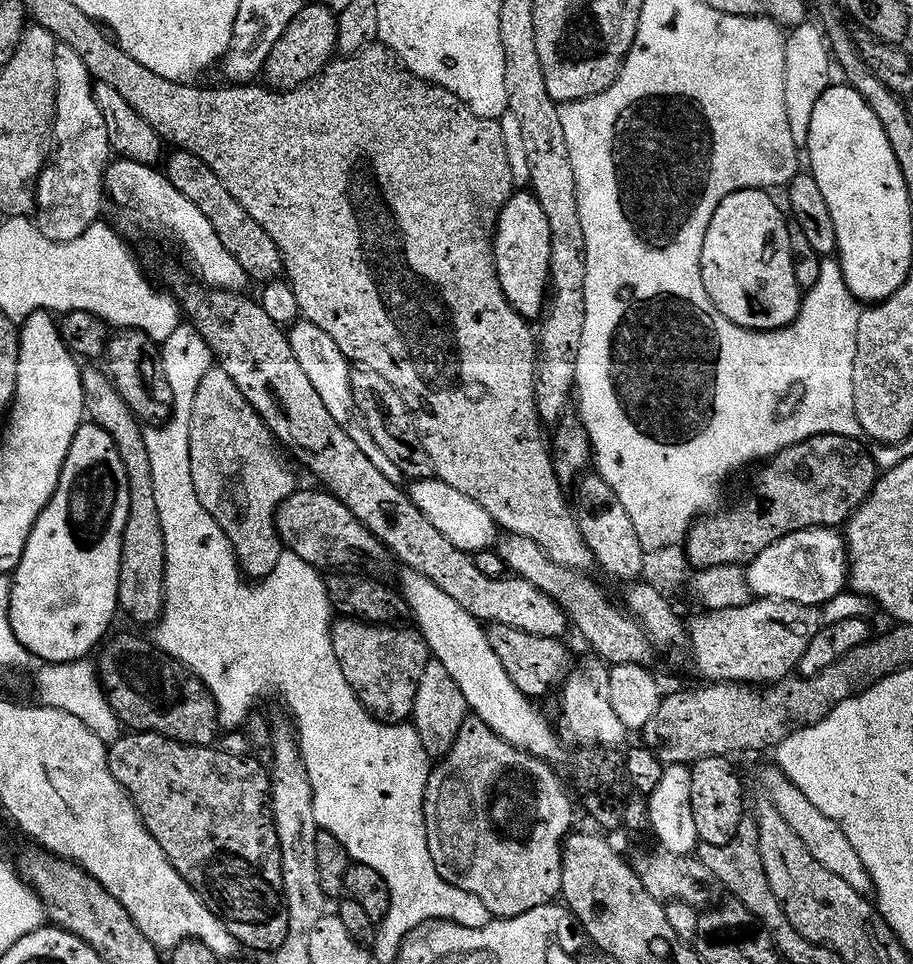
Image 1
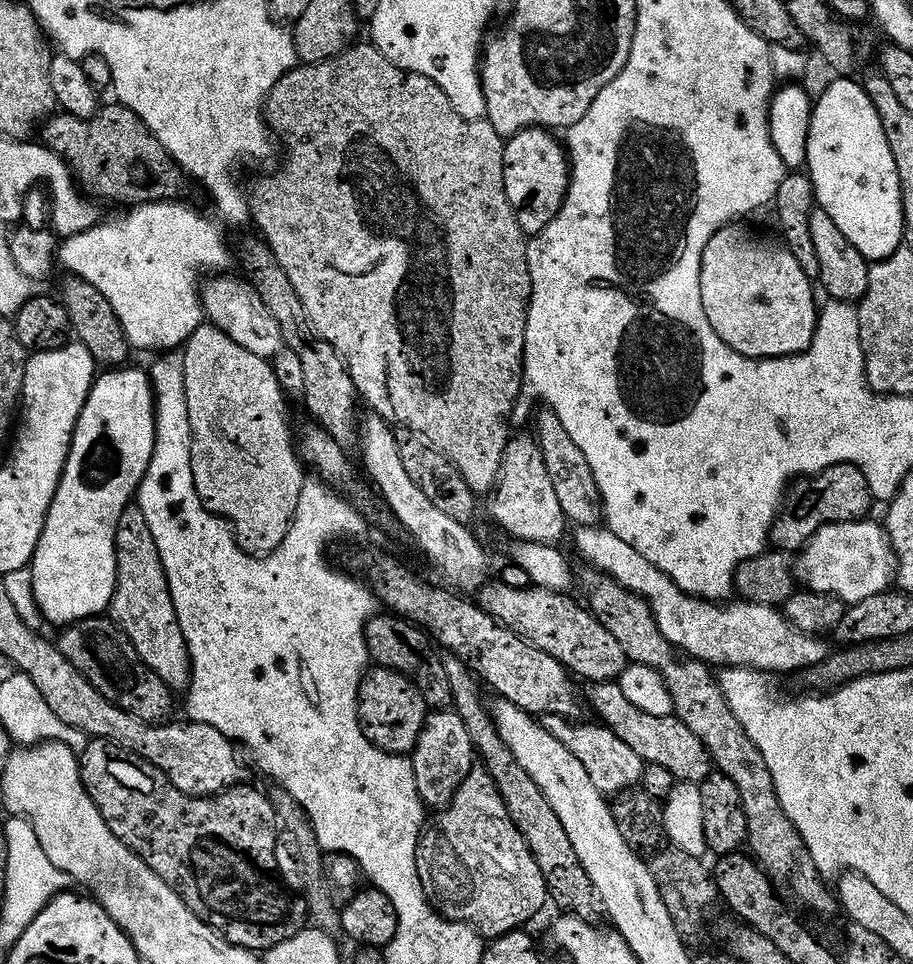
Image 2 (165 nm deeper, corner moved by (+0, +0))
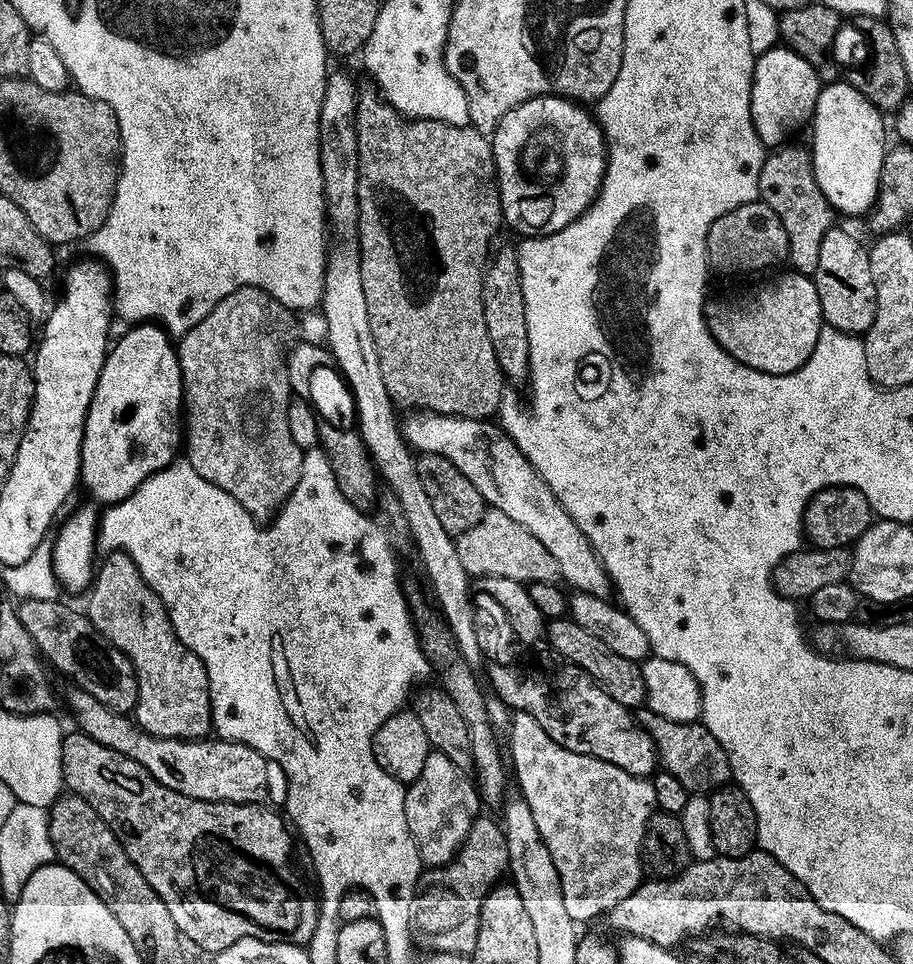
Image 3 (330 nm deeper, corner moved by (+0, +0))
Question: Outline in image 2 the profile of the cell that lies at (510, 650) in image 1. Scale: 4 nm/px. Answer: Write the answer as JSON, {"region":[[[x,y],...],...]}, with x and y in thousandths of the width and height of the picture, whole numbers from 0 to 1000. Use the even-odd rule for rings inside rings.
{"region":[[[654,705],[645,714],[648,715],[642,718],[642,730],[647,738],[648,734],[653,738],[652,746],[686,770],[705,793],[726,795],[738,803],[742,811],[750,813],[766,813],[781,800],[780,786],[769,772],[769,766],[765,766],[765,761],[760,761],[760,757],[756,757],[756,753],[751,753],[751,749],[744,747],[739,741],[708,741],[708,737],[693,732],[686,725],[681,712],[675,705]]]}

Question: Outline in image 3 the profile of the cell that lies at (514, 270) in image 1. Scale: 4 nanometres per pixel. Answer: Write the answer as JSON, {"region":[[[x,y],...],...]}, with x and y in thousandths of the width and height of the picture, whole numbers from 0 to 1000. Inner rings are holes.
{"region":[[[586,100],[553,118],[537,142],[552,232],[571,241],[571,246],[601,245],[624,234],[624,230],[636,224],[657,200],[666,171],[666,155],[652,119],[640,112],[643,111],[639,107],[618,100]]]}

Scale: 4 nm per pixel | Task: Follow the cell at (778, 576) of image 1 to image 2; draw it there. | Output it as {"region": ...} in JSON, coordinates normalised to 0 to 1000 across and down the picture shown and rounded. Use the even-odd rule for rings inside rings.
{"region":[[[955,537],[928,539],[917,544],[906,544],[885,559],[885,563],[876,570],[870,581],[870,598],[876,602],[886,614],[899,614],[917,618],[926,628],[938,627],[944,620],[953,620],[953,616],[974,613],[981,595],[981,574],[977,571],[977,561],[968,550],[967,543],[955,540]]]}

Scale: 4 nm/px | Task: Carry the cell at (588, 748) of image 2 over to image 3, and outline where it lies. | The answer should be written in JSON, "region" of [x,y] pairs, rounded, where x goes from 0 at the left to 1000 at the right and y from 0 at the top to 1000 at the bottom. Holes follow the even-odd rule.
{"region":[[[575,739],[560,740],[554,762],[556,762],[554,780],[559,785],[560,800],[563,802],[563,813],[570,816],[568,825],[572,829],[581,834],[581,844],[585,844],[585,857],[589,857],[589,865],[594,865],[594,873],[598,873],[598,882],[602,882],[602,890],[607,890],[607,898],[611,902],[611,911],[616,915],[616,932],[620,932],[620,945],[624,947],[624,952],[632,956],[648,954],[652,950],[660,951],[673,940],[677,940],[677,936],[681,936],[681,932],[690,932],[690,927],[694,927],[694,923],[701,920],[703,910],[706,908],[708,900],[703,895],[705,866],[708,865],[710,851],[719,838],[716,815],[713,808],[686,803],[686,799],[681,799],[668,790],[659,790],[646,783],[629,782],[624,778],[611,774],[611,770],[607,770],[607,766],[602,766],[602,761],[598,761],[598,757],[594,757],[594,753],[589,753],[589,749],[585,749],[585,745],[581,745],[581,741]],[[587,817],[598,829],[606,830],[609,834],[589,834],[587,831]]]}

